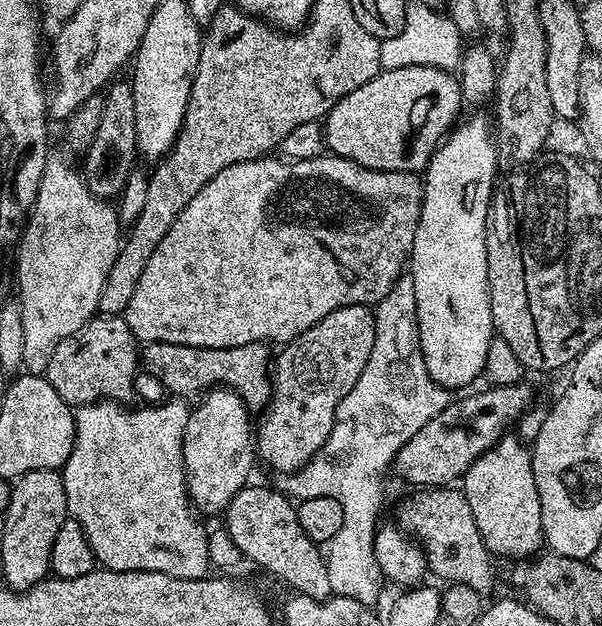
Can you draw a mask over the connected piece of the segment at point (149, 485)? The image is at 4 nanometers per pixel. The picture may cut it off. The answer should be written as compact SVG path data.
M169 399L169 404L160 404L157 408L132 408L129 412L120 412L119 403L97 402L85 404L75 409L76 437L74 438L74 450L70 450L70 458L62 469L64 477L64 489L66 490L66 502L68 514L71 519L82 526L86 534L86 542L90 542L90 550L96 556L97 565L106 567L112 572L157 572L183 580L202 580L209 575L208 563L208 534L209 529L200 525L201 517L188 499L188 483L184 477L184 459L182 458L182 438L186 434L186 422L190 411L187 403L179 399Z

